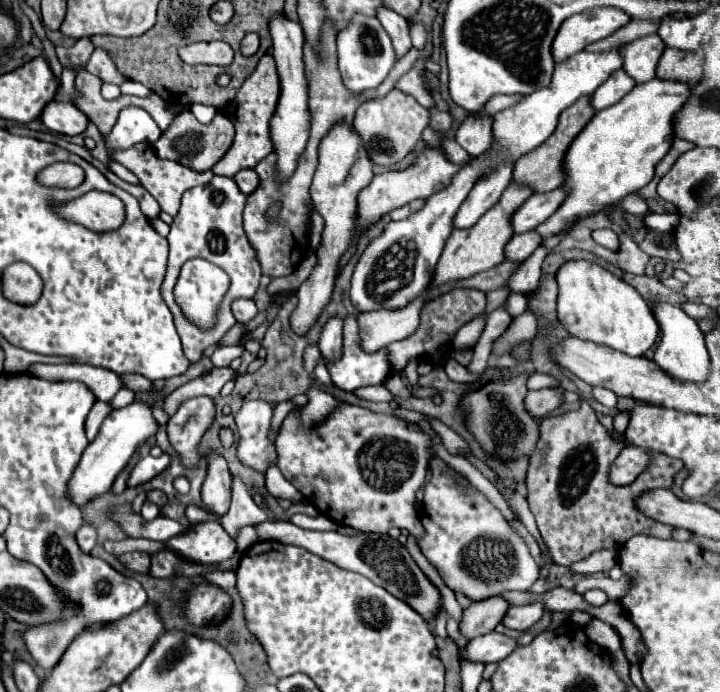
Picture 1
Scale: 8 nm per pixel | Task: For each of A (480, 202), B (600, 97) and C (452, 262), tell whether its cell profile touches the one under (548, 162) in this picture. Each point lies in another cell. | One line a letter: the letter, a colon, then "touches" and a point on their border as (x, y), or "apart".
A: touches (512, 170)
B: touches (592, 104)
C: touches (525, 184)

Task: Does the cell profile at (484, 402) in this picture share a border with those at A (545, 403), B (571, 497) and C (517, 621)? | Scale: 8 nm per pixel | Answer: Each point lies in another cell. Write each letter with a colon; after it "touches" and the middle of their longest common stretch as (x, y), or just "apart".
A: touches (524, 406)
B: touches (535, 441)
C: apart

